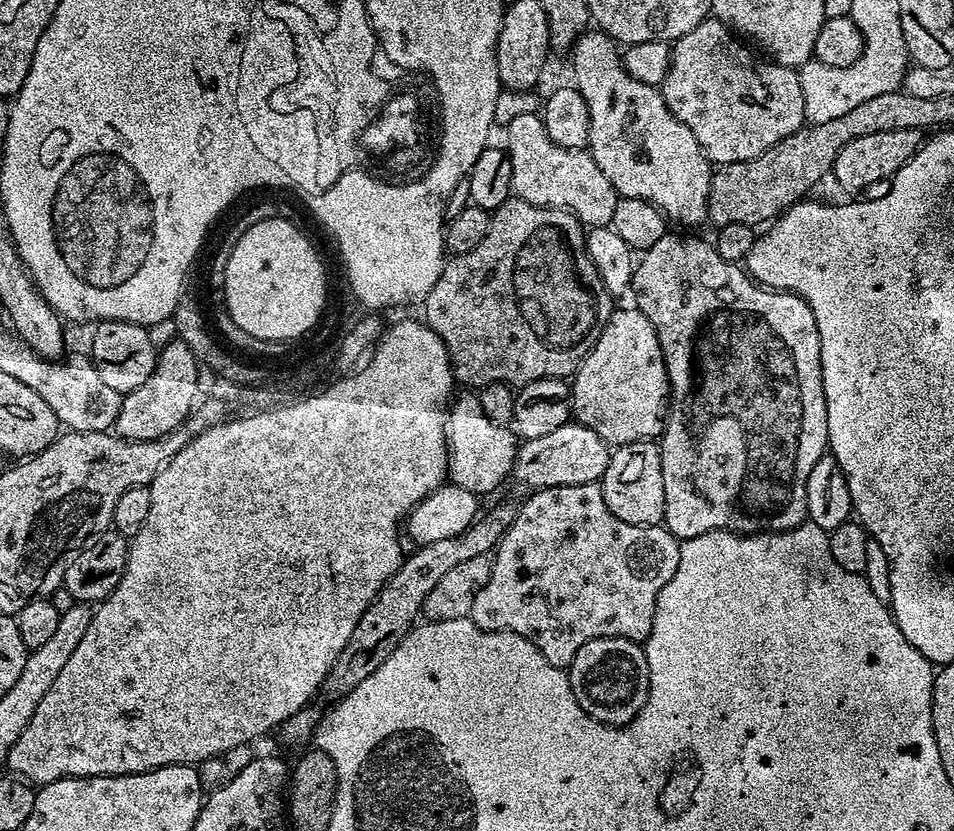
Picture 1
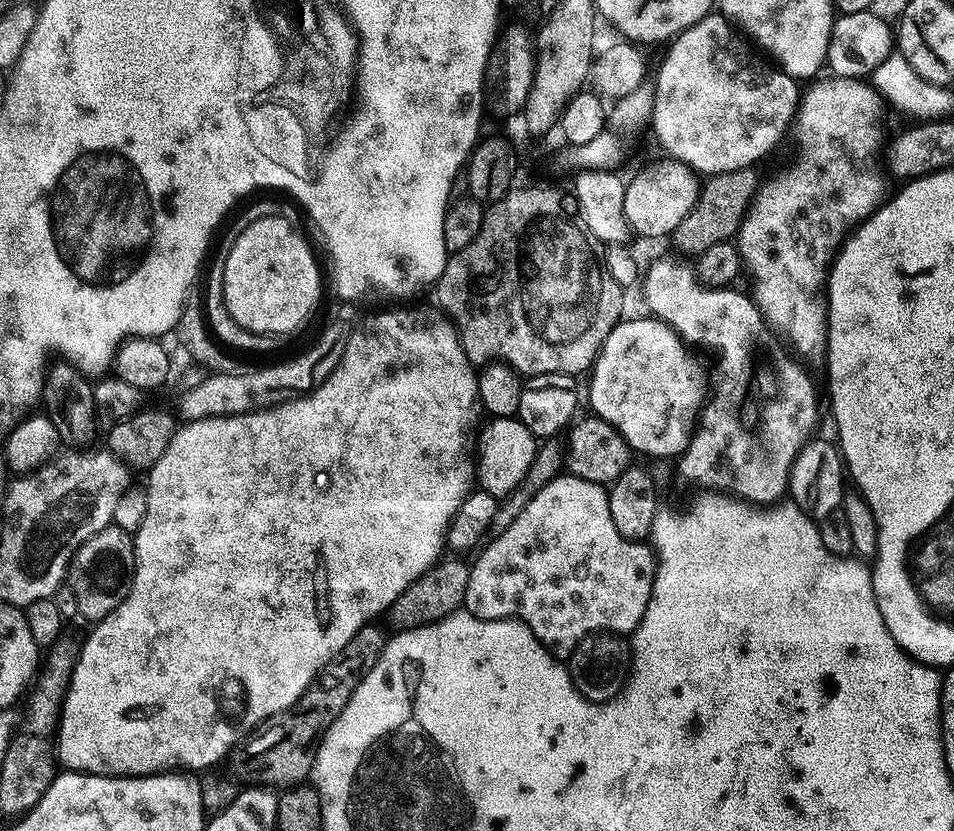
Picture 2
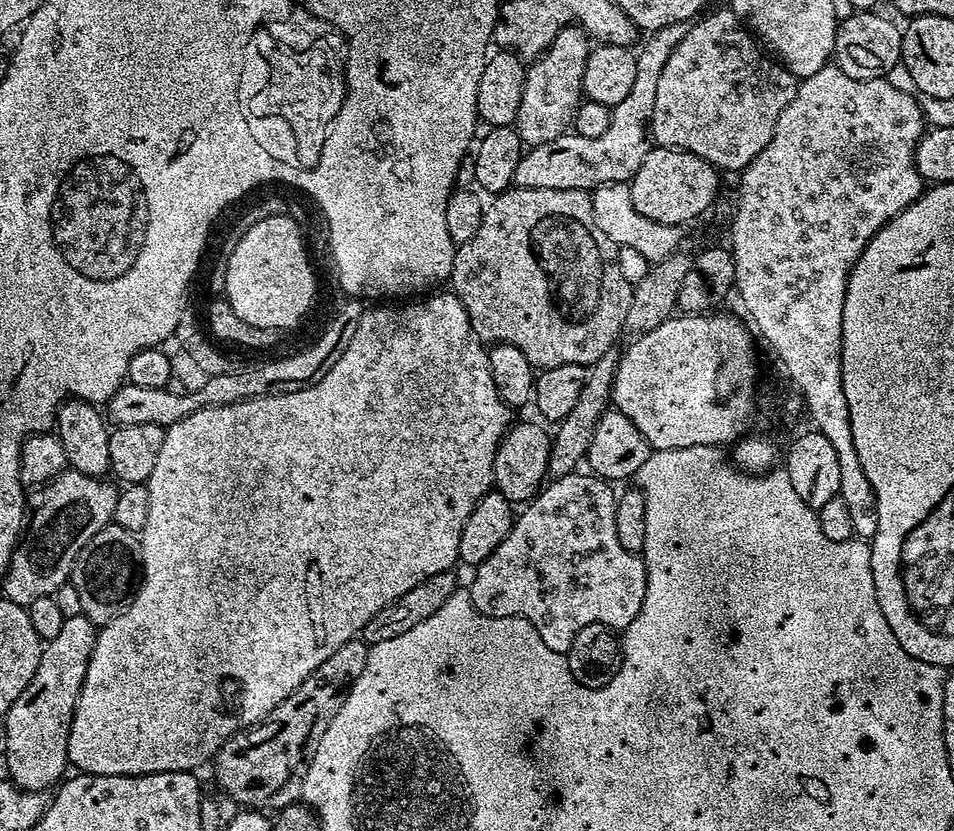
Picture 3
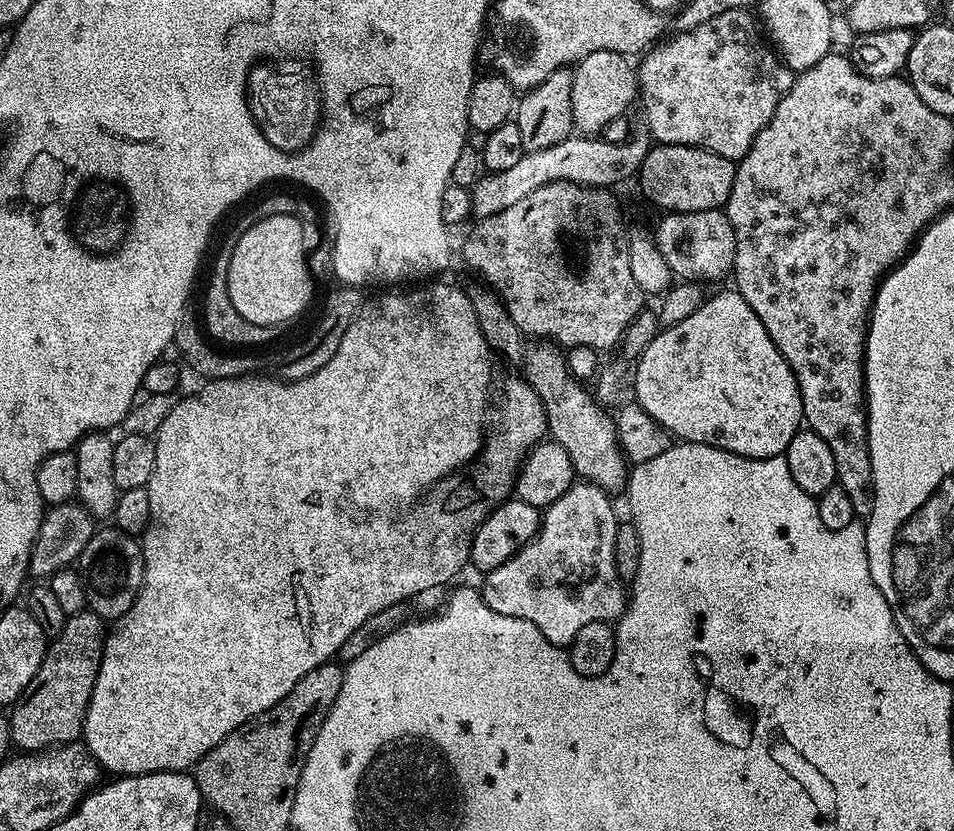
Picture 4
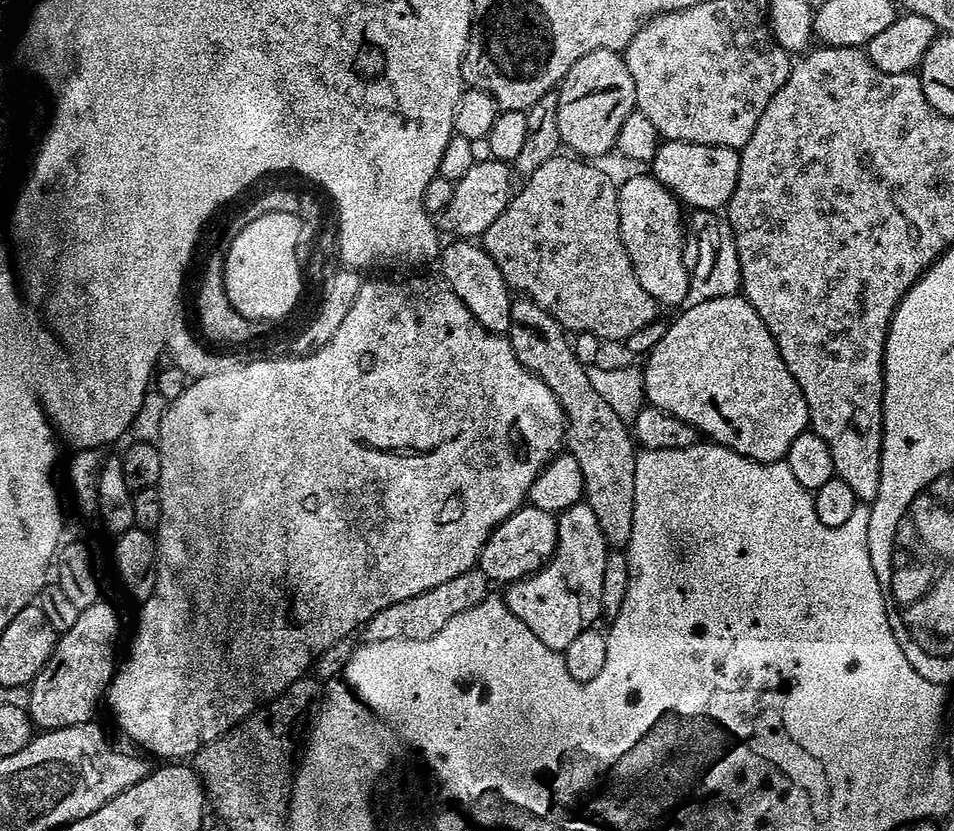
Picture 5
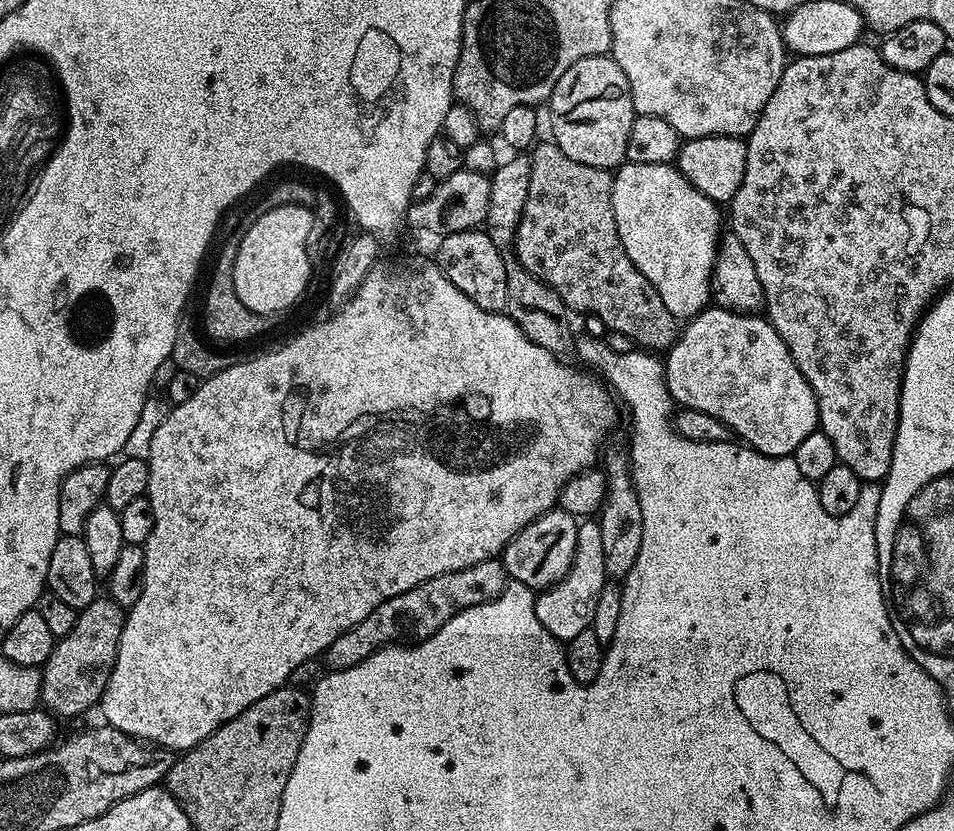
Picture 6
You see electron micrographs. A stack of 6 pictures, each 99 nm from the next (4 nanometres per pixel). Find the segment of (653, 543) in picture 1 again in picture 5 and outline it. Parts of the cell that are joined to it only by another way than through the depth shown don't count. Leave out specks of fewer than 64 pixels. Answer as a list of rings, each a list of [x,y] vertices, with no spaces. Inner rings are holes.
[[[581,502],[564,509],[559,513],[556,529],[556,549],[548,557],[546,563],[535,572],[515,581],[506,595],[506,603],[510,611],[522,622],[526,622],[534,630],[546,646],[563,650],[574,642],[574,638],[583,628],[593,627],[597,623],[596,615],[601,615],[600,599],[602,598],[602,578],[606,578],[606,558],[610,551],[608,539],[602,534],[602,526],[598,514],[587,504]]]

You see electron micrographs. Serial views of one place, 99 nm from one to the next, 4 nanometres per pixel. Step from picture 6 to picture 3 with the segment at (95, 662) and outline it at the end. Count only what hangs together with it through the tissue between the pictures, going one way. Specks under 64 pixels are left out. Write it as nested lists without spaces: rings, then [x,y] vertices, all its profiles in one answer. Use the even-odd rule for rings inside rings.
[[[82,614],[65,616],[62,622],[62,631],[54,638],[47,640],[41,647],[38,670],[34,670],[34,678],[30,678],[26,690],[22,690],[22,694],[18,694],[14,706],[10,706],[10,710],[2,717],[4,760],[8,763],[9,772],[7,775],[16,787],[23,788],[25,792],[44,792],[48,790],[48,787],[51,789],[65,775],[65,773],[63,774],[64,767],[66,769],[69,767],[70,726],[74,718],[76,703],[80,700],[82,682],[86,678],[86,666],[90,666],[90,654],[94,654],[97,631],[97,625],[92,624],[90,618],[86,618]]]

